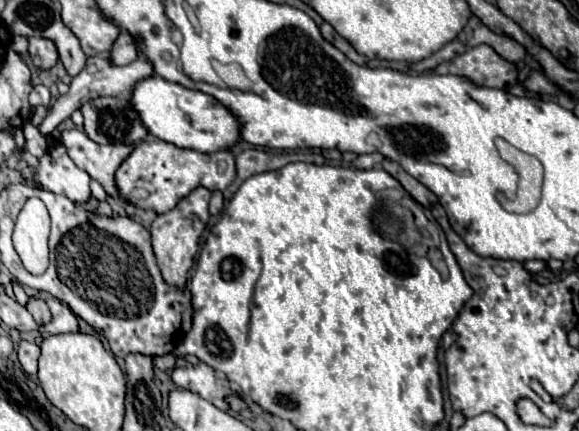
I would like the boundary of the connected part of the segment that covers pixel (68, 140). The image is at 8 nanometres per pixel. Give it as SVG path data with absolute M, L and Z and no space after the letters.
M79 129L63 131L61 143L67 147L69 157L77 163L79 169L87 171L93 179L97 179L109 195L117 195L115 169L131 153L133 147L129 147L129 145L99 145L99 143L91 141Z

